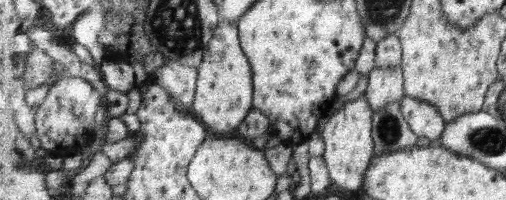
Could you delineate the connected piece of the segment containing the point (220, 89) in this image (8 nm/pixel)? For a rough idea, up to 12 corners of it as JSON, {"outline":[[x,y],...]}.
{"outline":[[221,19],[189,111],[234,136],[255,95],[239,22]]}

